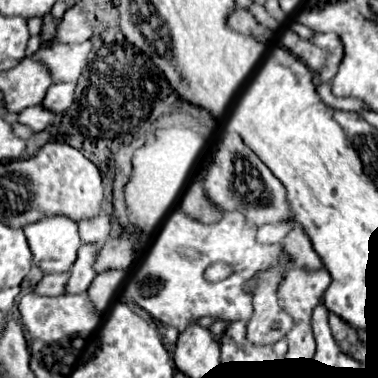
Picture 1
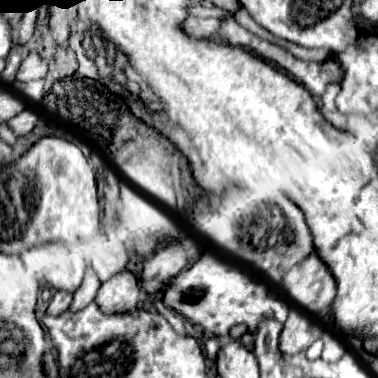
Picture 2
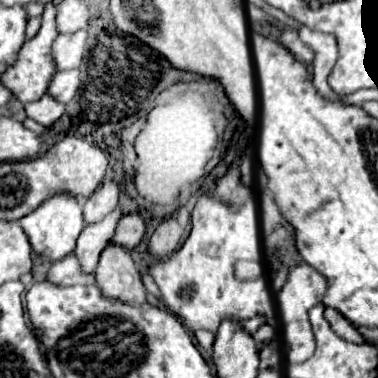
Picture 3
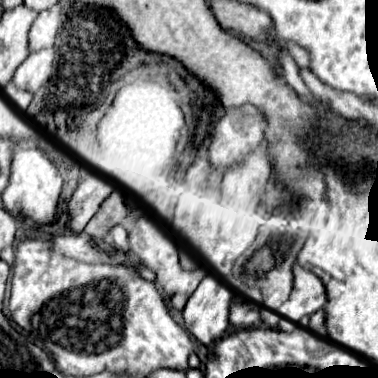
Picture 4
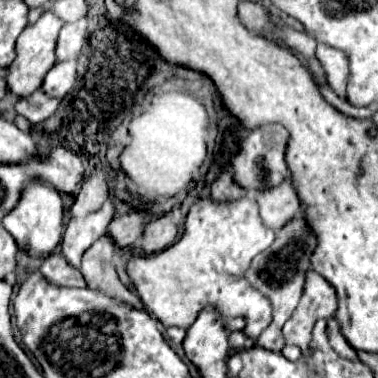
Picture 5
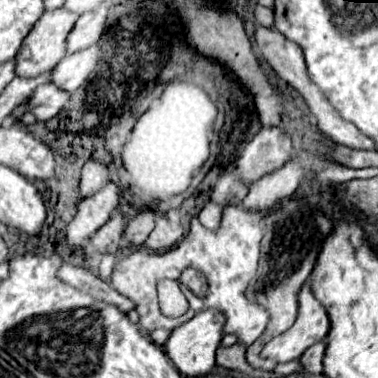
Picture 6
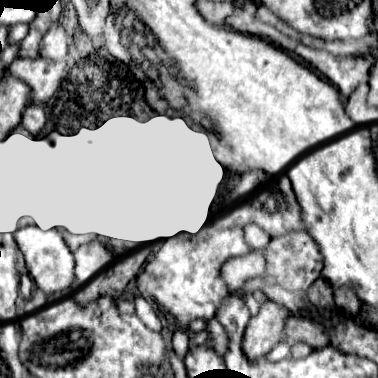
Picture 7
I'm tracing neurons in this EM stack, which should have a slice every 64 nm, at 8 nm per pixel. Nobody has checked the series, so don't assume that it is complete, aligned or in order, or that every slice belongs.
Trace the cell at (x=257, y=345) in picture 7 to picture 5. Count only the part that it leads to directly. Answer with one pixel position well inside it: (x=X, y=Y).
(x=280, y=271)

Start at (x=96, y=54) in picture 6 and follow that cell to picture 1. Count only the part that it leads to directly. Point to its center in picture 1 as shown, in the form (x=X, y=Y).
(x=59, y=98)

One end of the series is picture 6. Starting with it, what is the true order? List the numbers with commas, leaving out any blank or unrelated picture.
6, 4, 5, 3, 1, 2, 7

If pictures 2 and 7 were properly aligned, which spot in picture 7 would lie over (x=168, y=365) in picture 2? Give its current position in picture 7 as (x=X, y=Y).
(x=135, y=351)

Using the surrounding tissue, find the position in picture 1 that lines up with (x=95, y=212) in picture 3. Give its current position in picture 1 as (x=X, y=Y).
(x=91, y=226)

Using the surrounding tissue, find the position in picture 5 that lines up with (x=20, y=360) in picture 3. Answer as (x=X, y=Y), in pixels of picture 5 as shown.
(x=11, y=365)

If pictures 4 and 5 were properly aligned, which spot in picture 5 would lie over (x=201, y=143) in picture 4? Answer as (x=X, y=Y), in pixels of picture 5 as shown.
(x=231, y=153)

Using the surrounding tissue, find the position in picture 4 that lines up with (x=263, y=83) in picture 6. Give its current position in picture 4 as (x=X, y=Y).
(x=232, y=58)

